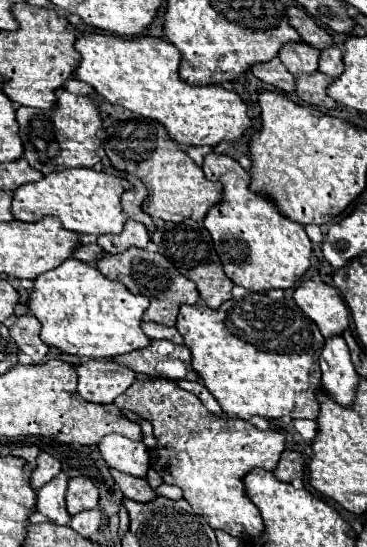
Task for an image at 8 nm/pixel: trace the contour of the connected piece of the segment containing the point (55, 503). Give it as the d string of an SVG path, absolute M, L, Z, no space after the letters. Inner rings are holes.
M60 473L60 477L54 477L54 481L50 481L46 487L42 487L36 493L36 511L40 511L58 525L68 525L70 521L70 513L64 503L66 485L68 485L68 477Z

